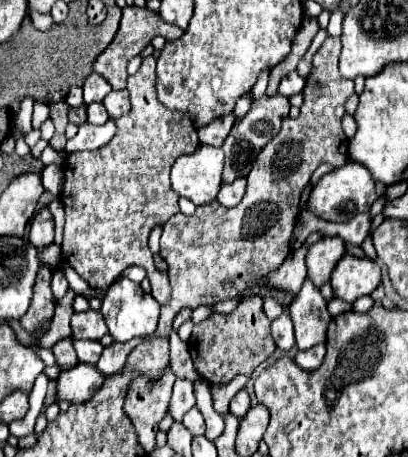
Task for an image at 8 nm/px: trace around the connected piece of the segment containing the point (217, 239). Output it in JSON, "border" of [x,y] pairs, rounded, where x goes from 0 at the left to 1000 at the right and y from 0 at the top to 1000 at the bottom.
{"border":[[[804,81],[784,112],[770,120],[770,151],[750,168],[750,190],[745,190],[745,230],[735,234],[735,252],[725,260],[706,256],[691,269],[691,282],[681,295],[632,335],[618,374],[608,383],[608,409],[593,431],[593,440],[578,453],[549,453],[534,440],[490,449],[475,470],[426,470],[412,479],[397,505],[392,523],[392,558],[412,575],[412,602],[422,619],[422,654],[412,667],[392,676],[392,702],[387,720],[373,729],[373,737],[417,737],[422,724],[422,698],[426,689],[451,676],[451,672],[490,672],[505,663],[539,663],[549,654],[578,650],[578,646],[637,646],[642,654],[672,650],[706,672],[716,663],[716,646],[701,641],[667,641],[637,628],[618,628],[618,619],[662,593],[681,589],[681,580],[706,562],[711,554],[711,514],[721,501],[721,488],[730,479],[730,444],[735,444],[735,422],[760,396],[760,383],[775,374],[779,361],[789,357],[814,357],[819,365],[833,365],[853,352],[853,304],[833,278],[833,260],[848,247],[843,225],[848,217],[868,204],[868,177],[843,173],[828,155],[828,125],[833,125],[833,85]]]}

